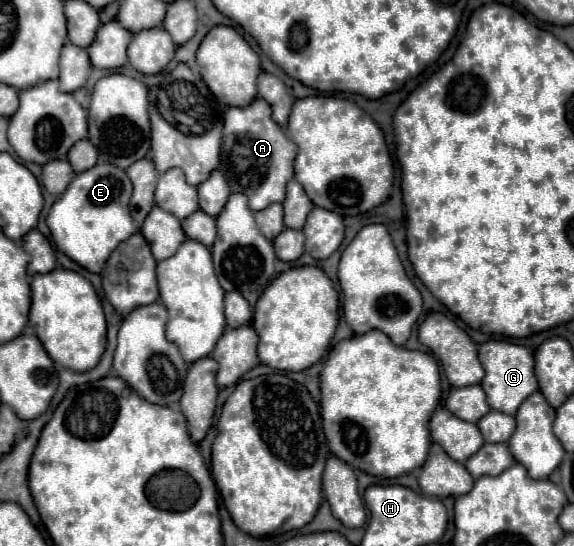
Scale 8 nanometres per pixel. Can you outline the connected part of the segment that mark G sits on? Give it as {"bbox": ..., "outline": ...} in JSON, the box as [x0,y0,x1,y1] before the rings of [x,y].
{"bbox":[478,340,538,414],"outline":[[[490,340],[480,344],[478,358],[486,372],[480,386],[486,392],[490,408],[500,410],[504,414],[516,414],[520,402],[524,402],[528,394],[538,390],[538,382],[534,376],[534,356],[528,348],[512,344],[512,342],[504,342],[504,340]]]}

